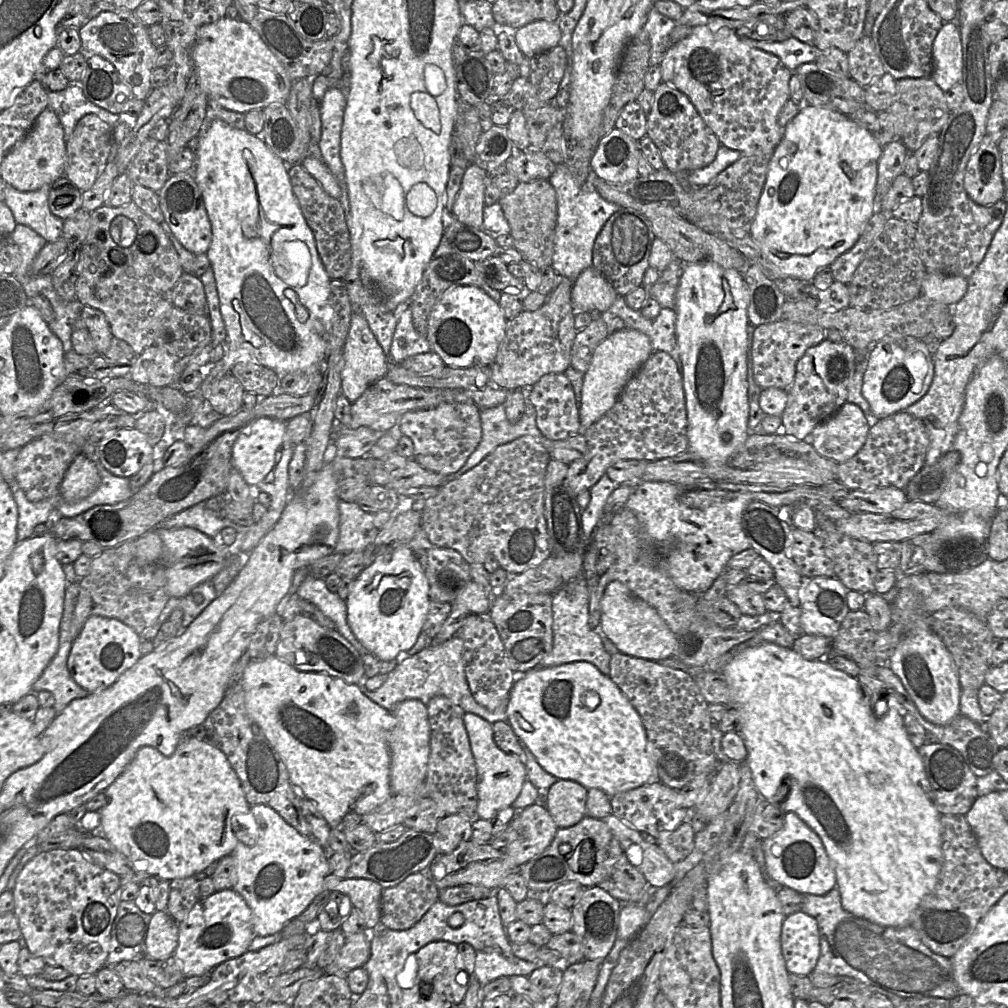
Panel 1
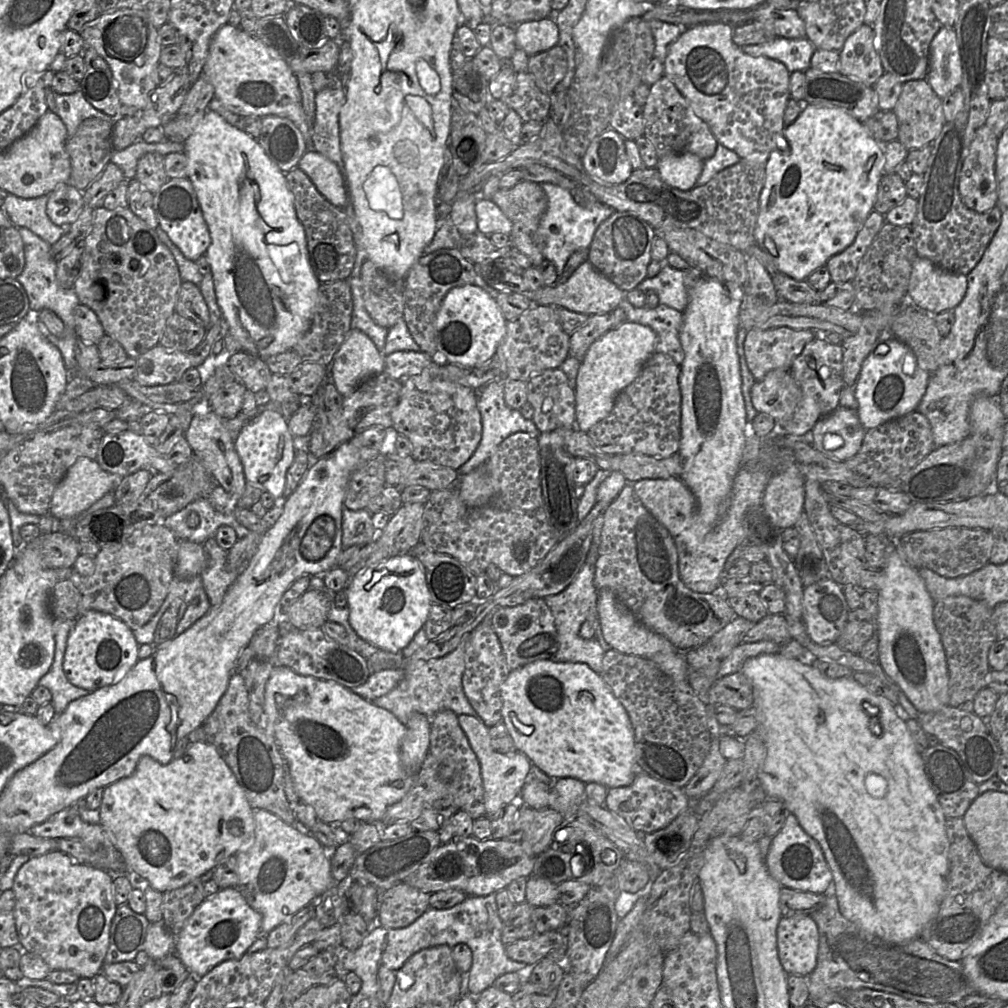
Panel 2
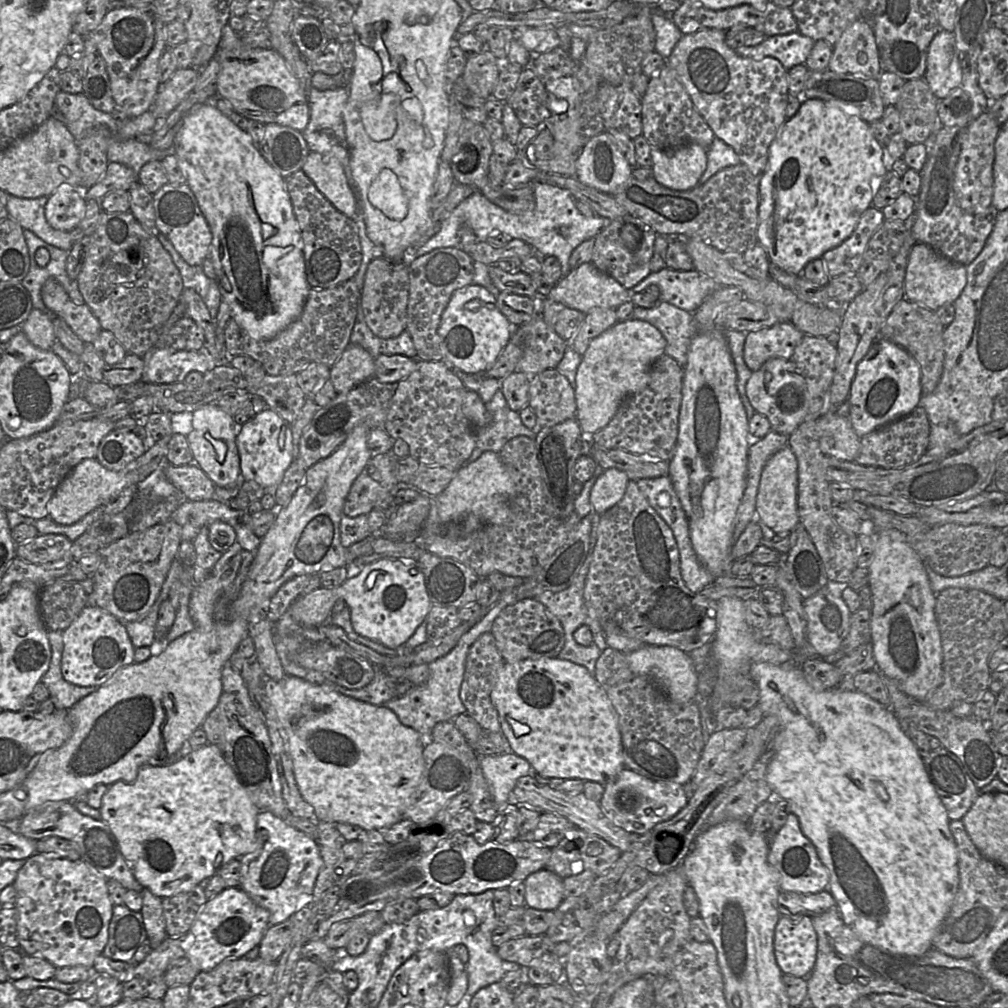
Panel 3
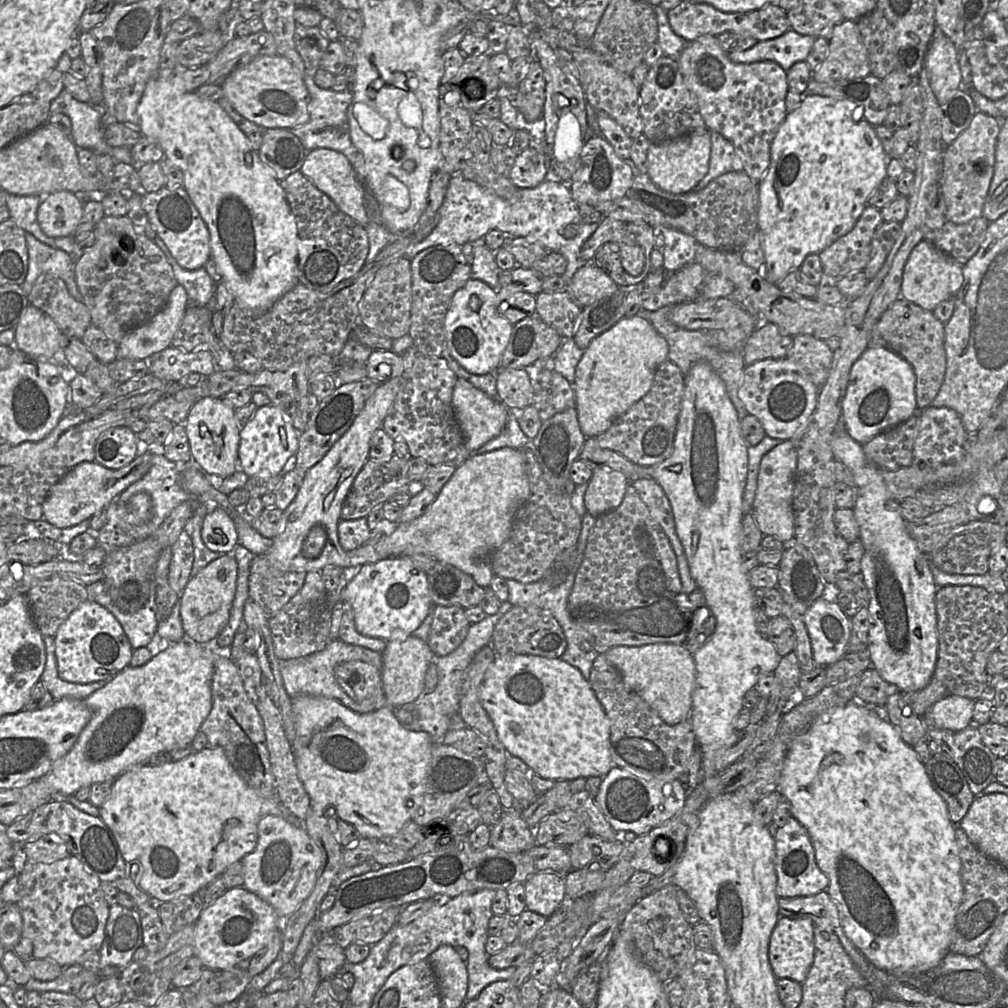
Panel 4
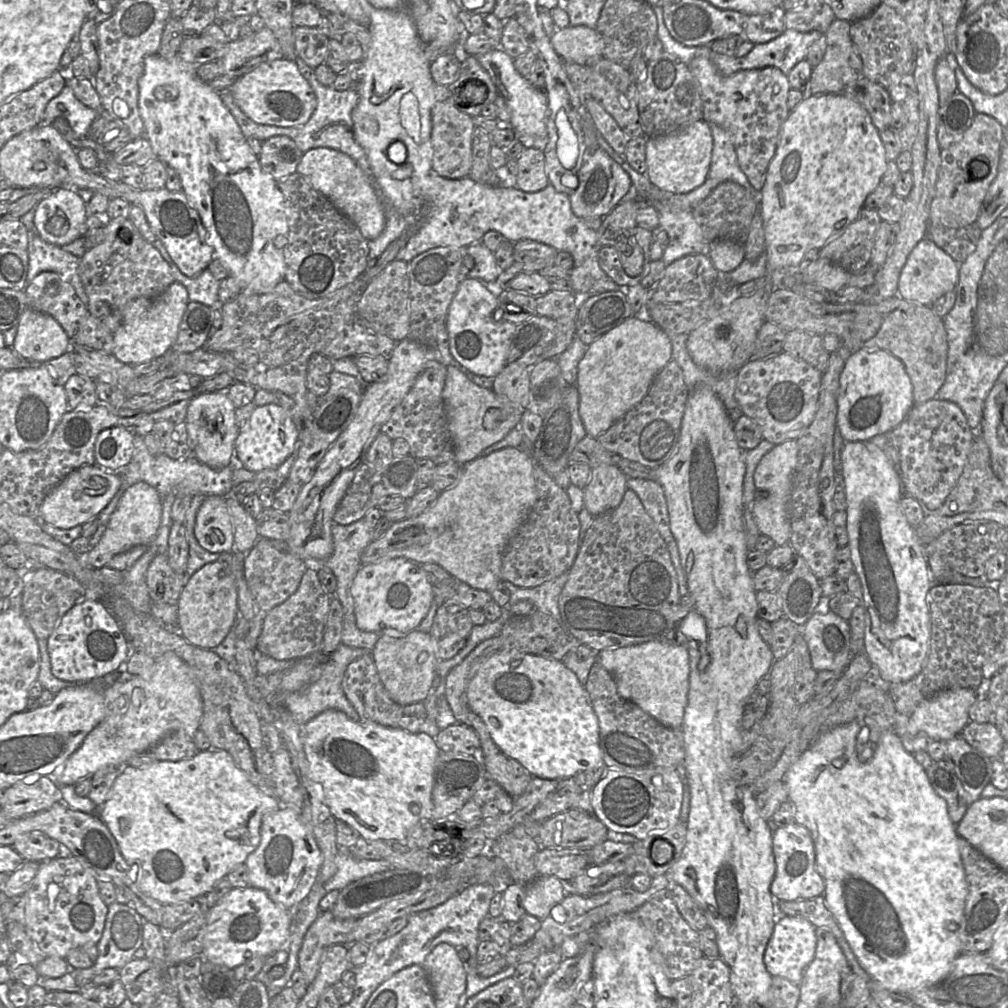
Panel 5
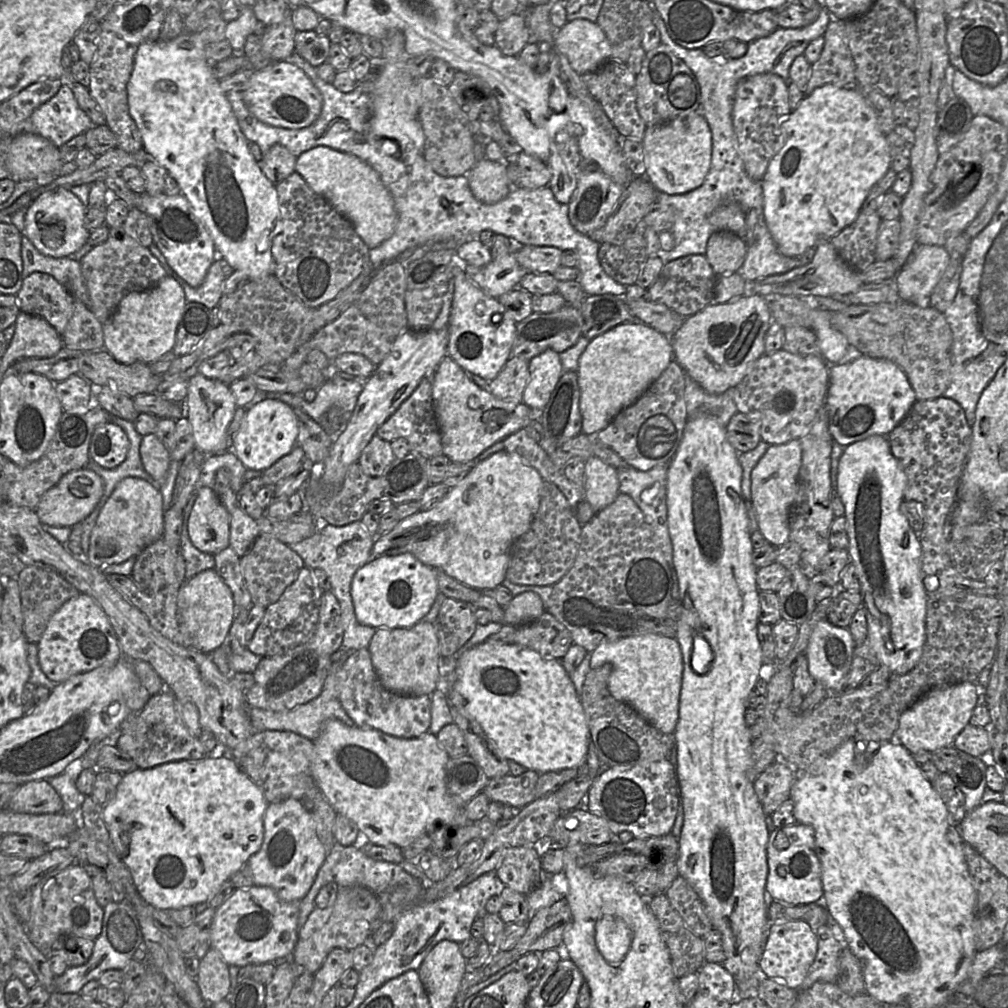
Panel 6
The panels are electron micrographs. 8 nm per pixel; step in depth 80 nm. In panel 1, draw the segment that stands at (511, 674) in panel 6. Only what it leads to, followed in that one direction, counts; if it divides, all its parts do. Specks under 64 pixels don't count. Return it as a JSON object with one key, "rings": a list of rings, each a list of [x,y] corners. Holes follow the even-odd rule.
{"rings":[[[579,661],[556,667],[534,667],[528,672],[513,672],[513,682],[506,710],[507,722],[511,725],[517,737],[529,747],[539,765],[546,772],[561,780],[576,781],[586,789],[600,789],[609,797],[646,784],[660,782],[654,763],[647,753],[647,736],[639,713],[610,677],[602,674],[593,664],[586,661]]]}

